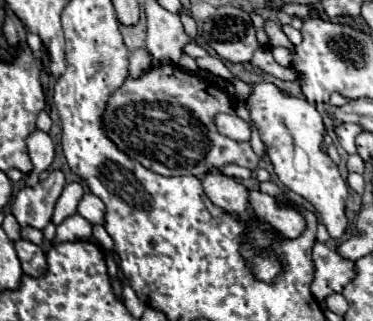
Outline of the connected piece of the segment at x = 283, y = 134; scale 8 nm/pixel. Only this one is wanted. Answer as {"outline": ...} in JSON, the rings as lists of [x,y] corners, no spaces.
{"outline":[[[271,83],[253,85],[253,93],[247,101],[247,107],[251,119],[259,127],[261,139],[267,147],[267,155],[275,167],[277,177],[293,193],[305,197],[319,213],[319,219],[327,227],[329,235],[339,239],[347,229],[345,203],[349,193],[347,193],[347,183],[343,181],[337,165],[321,149],[325,127],[317,109],[309,105],[305,99],[295,99],[281,93]]]}

